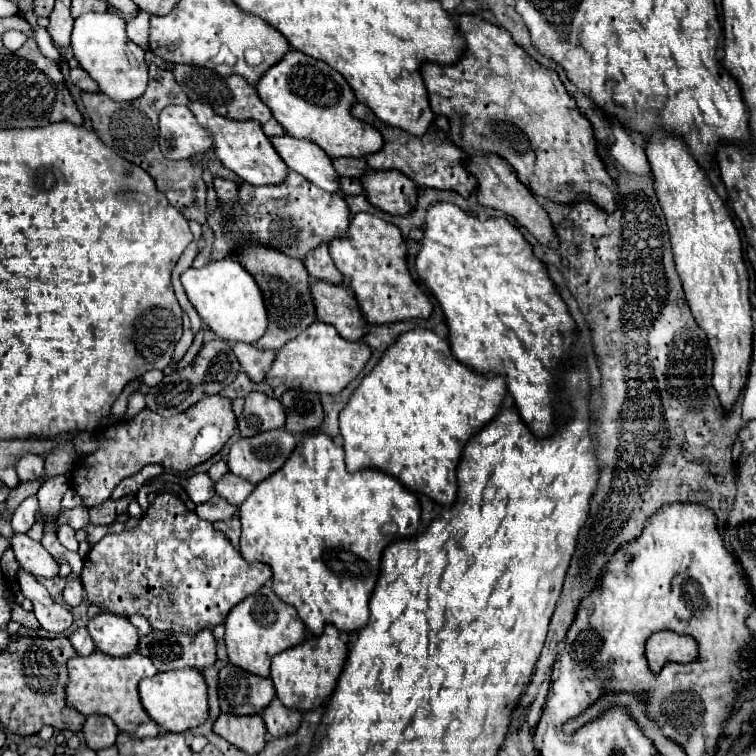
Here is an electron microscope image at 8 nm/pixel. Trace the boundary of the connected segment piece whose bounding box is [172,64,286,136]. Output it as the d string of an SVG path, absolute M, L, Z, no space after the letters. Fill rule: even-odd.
M178 64L174 70L176 82L180 82L182 90L188 94L190 100L200 100L206 102L214 108L216 114L232 118L232 120L258 120L262 122L262 128L268 136L284 136L286 130L278 124L278 120L272 116L270 108L260 100L256 94L256 88L250 86L242 76L220 76L208 68L198 68L198 66L188 66L188 64Z

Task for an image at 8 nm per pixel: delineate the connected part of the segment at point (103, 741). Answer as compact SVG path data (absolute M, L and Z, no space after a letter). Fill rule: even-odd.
M88 716L82 734L84 734L86 746L98 752L116 742L118 728L108 716Z

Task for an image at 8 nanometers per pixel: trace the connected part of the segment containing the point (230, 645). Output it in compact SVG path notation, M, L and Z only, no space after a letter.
M268 584L262 586L256 594L236 604L230 610L224 624L226 624L224 642L226 642L230 664L244 668L246 672L252 672L262 678L270 674L270 660L274 654L280 654L282 650L302 644L308 636L306 626L300 620L296 608L280 602L280 598L276 598L276 594Z

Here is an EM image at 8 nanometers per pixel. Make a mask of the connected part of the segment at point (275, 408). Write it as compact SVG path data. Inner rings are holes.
M252 392L246 396L244 412L238 418L238 428L244 438L256 436L266 430L282 428L286 422L286 412L280 400L268 398L262 392Z

